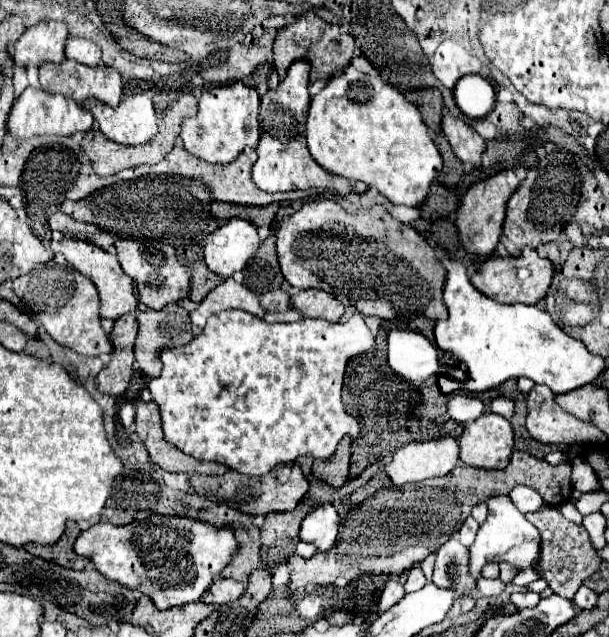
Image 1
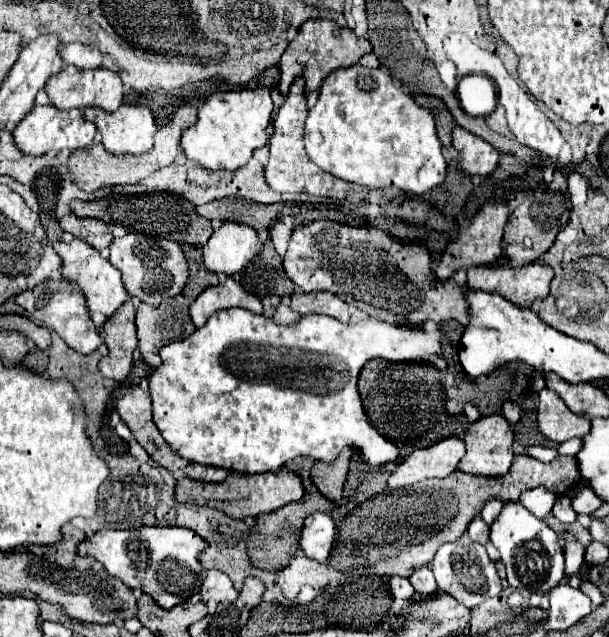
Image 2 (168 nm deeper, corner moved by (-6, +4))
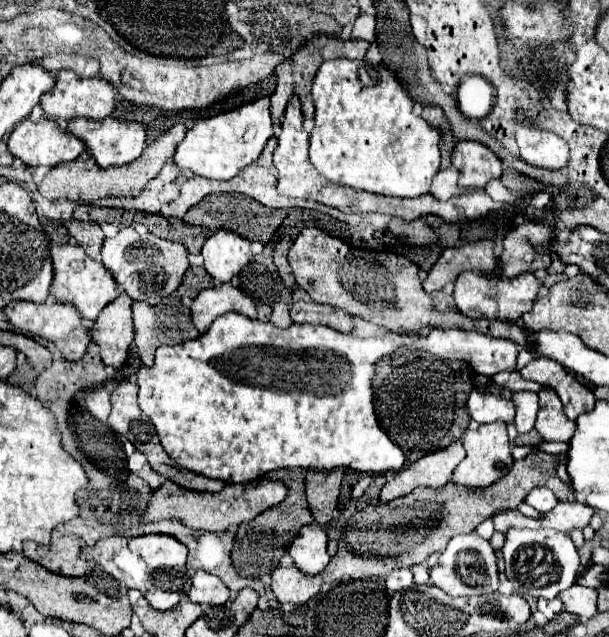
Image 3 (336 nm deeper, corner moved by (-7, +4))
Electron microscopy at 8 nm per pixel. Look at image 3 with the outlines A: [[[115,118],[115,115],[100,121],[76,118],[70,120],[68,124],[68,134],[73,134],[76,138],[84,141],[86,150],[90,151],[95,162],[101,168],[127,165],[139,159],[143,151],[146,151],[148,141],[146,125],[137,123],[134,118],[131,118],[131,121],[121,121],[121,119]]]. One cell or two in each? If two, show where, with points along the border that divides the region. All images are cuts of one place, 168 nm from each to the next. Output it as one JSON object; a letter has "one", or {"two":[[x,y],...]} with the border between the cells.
{"A":"one"}

